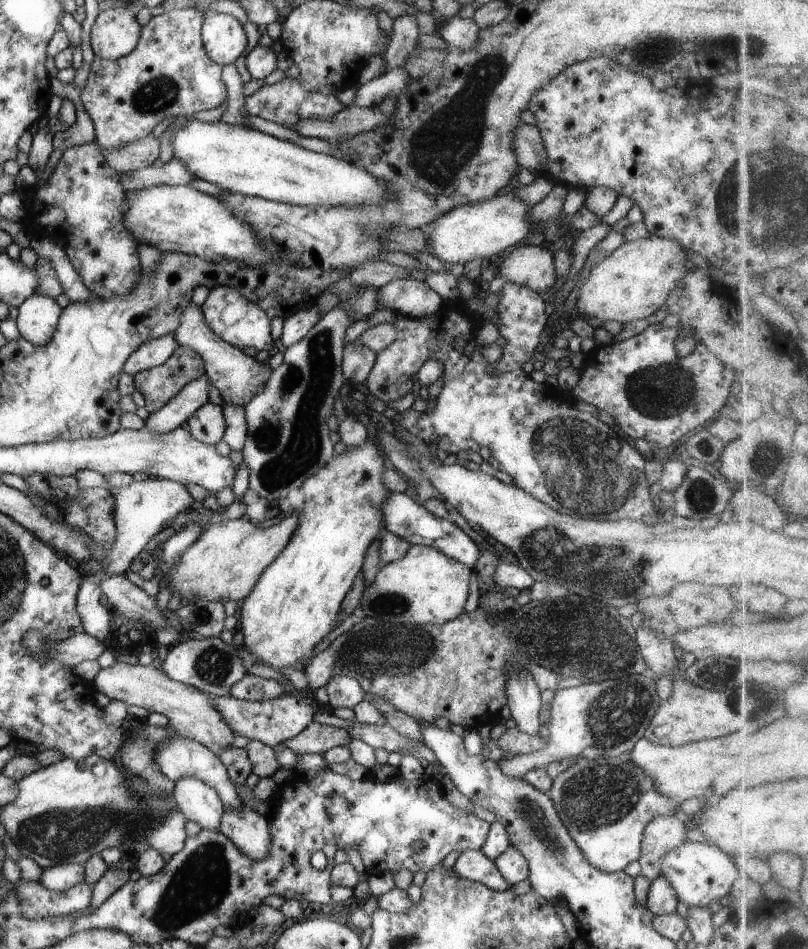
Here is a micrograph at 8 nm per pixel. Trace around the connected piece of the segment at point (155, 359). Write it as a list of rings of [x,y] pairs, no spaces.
[[[173,333],[150,340],[124,362],[122,373],[134,377],[141,371],[165,364],[179,347]]]

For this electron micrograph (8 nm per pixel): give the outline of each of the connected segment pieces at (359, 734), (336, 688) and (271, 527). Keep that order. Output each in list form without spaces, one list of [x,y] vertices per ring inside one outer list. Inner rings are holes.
[[[355,721],[348,732],[352,739],[362,740],[362,742],[368,744],[371,748],[375,750],[385,749],[388,753],[396,753],[400,748],[407,745],[413,746],[419,744],[399,734],[388,724],[377,726]]]
[[[335,675],[324,688],[330,699],[326,708],[330,711],[339,708],[354,709],[356,704],[365,700],[366,693],[353,677]]]
[[[295,513],[266,524],[254,525],[246,516],[239,520],[211,523],[170,572],[173,594],[177,593],[184,601],[205,599],[222,604],[229,600],[242,602],[254,589],[264,570],[288,545],[298,526],[299,516]]]

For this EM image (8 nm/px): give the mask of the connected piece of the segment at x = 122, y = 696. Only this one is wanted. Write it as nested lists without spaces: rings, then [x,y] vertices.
[[[115,662],[112,667],[101,668],[93,684],[95,689],[110,698],[112,703],[122,701],[127,705],[145,708],[149,713],[166,716],[177,734],[206,746],[213,754],[218,755],[223,749],[233,746],[232,740],[235,735],[213,708],[212,696],[171,680],[160,669],[158,662],[149,666]]]

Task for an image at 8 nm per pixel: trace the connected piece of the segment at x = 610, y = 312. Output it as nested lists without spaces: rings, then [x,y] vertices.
[[[651,236],[626,242],[600,263],[594,265],[584,281],[577,286],[577,298],[574,310],[575,315],[590,319],[592,324],[602,325],[612,320],[625,325],[633,320],[648,318],[656,313],[669,298],[669,293],[676,287],[677,281],[688,272],[686,250],[674,240]]]

